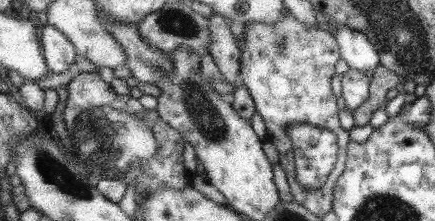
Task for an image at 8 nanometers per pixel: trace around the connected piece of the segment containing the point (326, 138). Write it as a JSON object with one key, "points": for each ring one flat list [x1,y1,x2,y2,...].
{"points":[[307,123,288,124,285,130,294,145,300,187,307,191,319,189,334,169,339,152,337,135]]}

